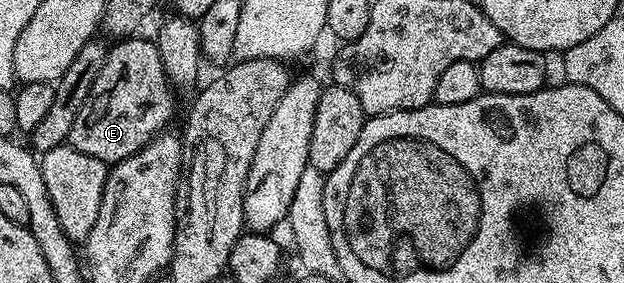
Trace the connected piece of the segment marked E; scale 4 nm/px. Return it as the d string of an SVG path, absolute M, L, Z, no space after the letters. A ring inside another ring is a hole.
M130 37L108 48L103 69L95 77L87 101L71 125L68 146L112 165L143 149L173 119L177 111L175 88L170 83L159 49L152 38Z

